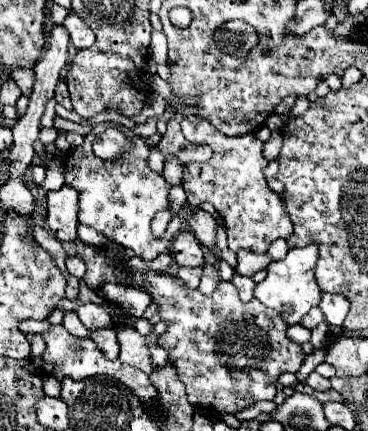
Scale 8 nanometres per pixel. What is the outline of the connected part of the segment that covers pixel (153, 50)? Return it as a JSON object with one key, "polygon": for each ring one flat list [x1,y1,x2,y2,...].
{"polygon":[[160,31,152,33,152,45,150,45,150,57,156,63,166,63,166,35]]}

